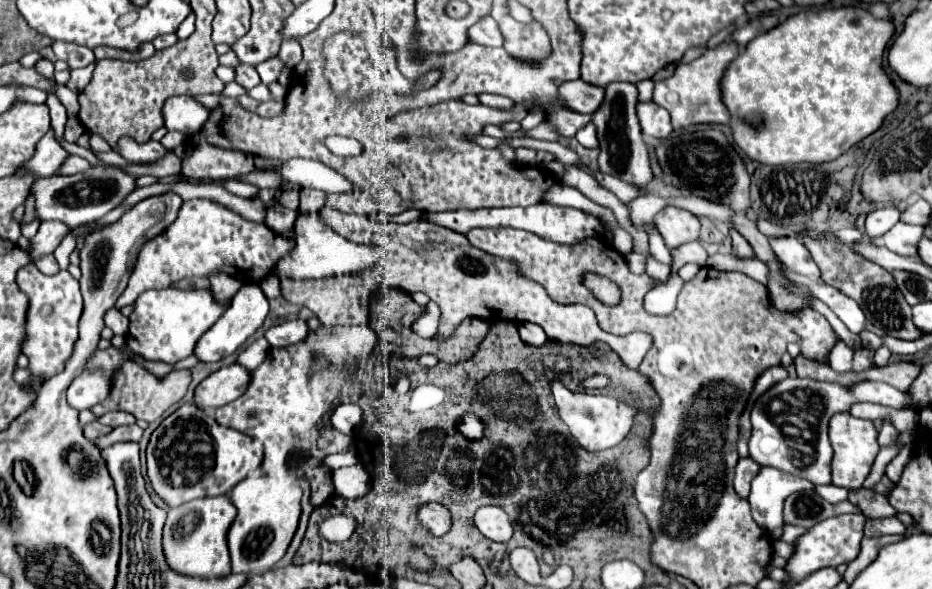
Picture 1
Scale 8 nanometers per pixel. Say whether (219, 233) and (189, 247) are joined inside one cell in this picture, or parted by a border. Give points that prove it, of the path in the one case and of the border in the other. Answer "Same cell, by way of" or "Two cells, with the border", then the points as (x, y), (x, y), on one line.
Same cell, by way of (210, 236), (192, 253)

